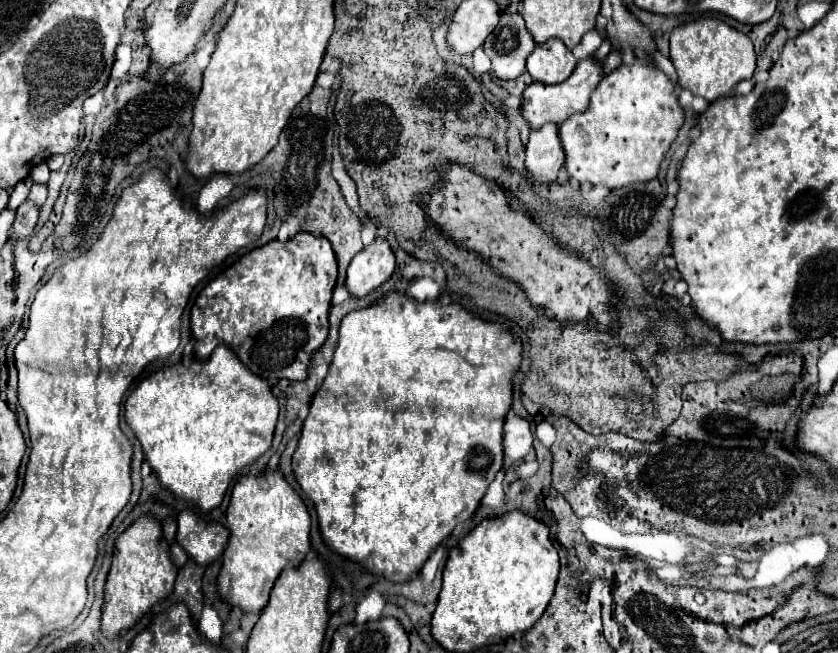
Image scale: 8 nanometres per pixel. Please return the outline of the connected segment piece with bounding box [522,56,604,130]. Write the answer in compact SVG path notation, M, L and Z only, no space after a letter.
M588 56L588 58L584 58L584 60L578 62L578 66L574 68L572 76L568 80L564 80L562 84L548 86L548 84L542 84L542 82L532 82L522 92L522 116L524 116L524 120L528 122L528 126L532 130L538 130L538 128L542 128L548 122L562 124L568 116L584 112L588 108L590 94L592 94L592 90L598 86L598 82L602 78L604 78L602 64Z

